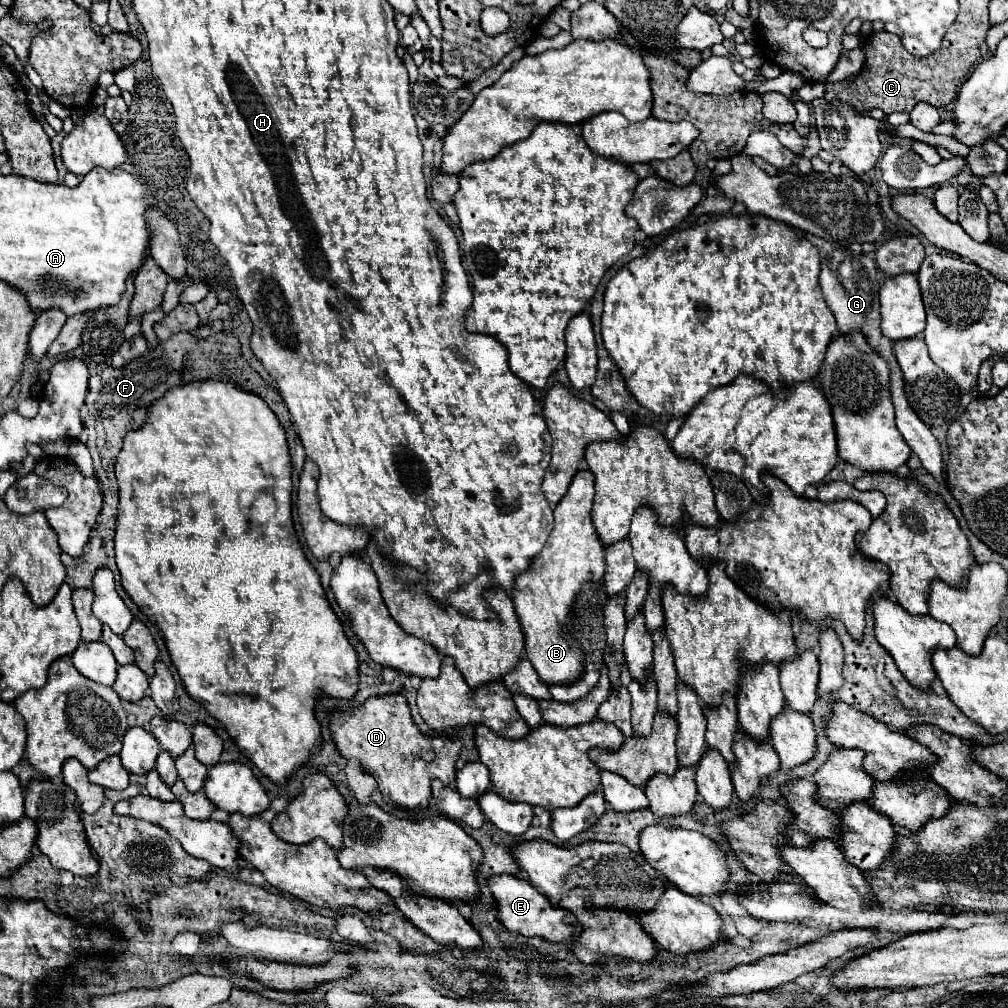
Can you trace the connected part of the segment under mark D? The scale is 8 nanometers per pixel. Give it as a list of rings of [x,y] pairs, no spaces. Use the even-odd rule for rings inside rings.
[[[402,694],[372,696],[358,708],[340,710],[340,712],[328,716],[328,724],[330,724],[330,732],[332,732],[332,738],[336,742],[338,752],[344,758],[356,758],[360,762],[362,770],[376,778],[378,788],[380,788],[380,792],[382,792],[382,796],[384,796],[384,800],[388,804],[398,804],[402,808],[420,812],[430,802],[430,796],[432,796],[430,780],[432,778],[438,778],[446,786],[454,786],[454,782],[456,782],[456,760],[460,756],[462,742],[454,740],[450,736],[426,736],[426,734],[422,734],[418,730],[418,726],[414,724],[412,714],[410,714],[410,706],[408,706],[408,702],[406,702],[406,698]],[[430,748],[434,750],[434,760],[432,762],[424,762],[422,756]]]

